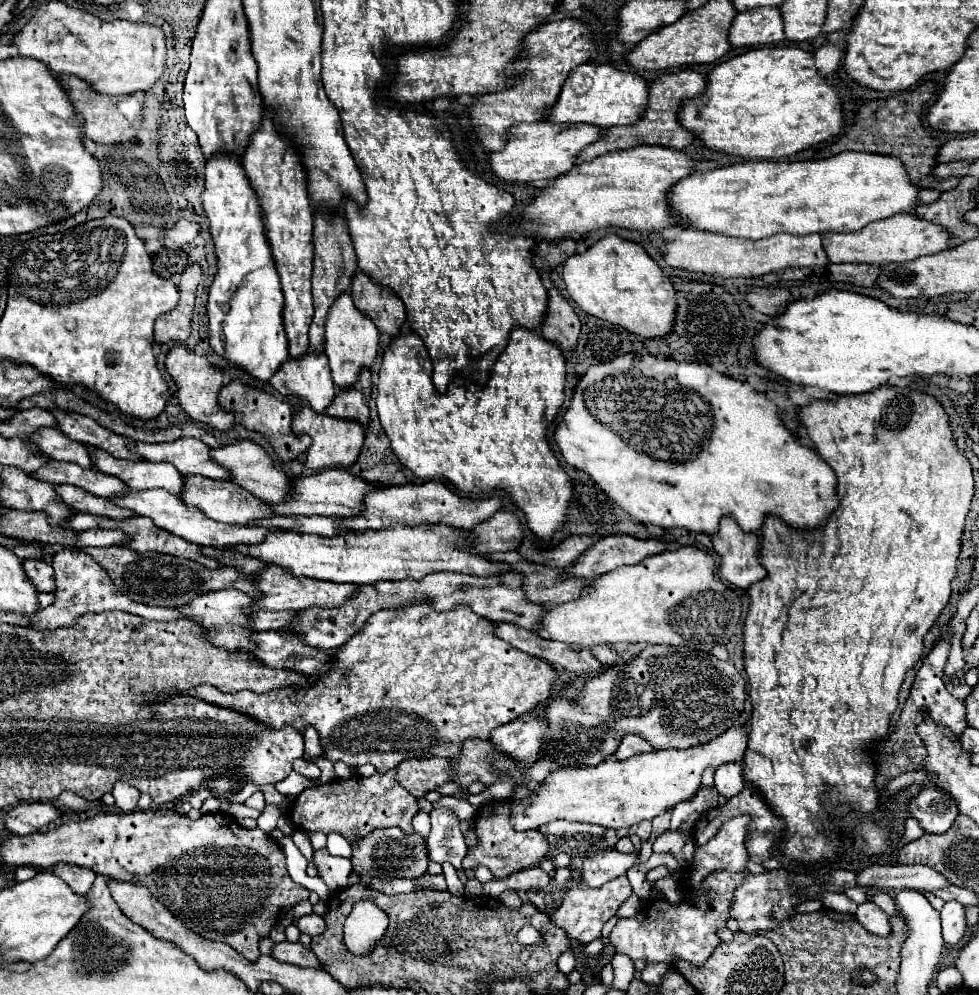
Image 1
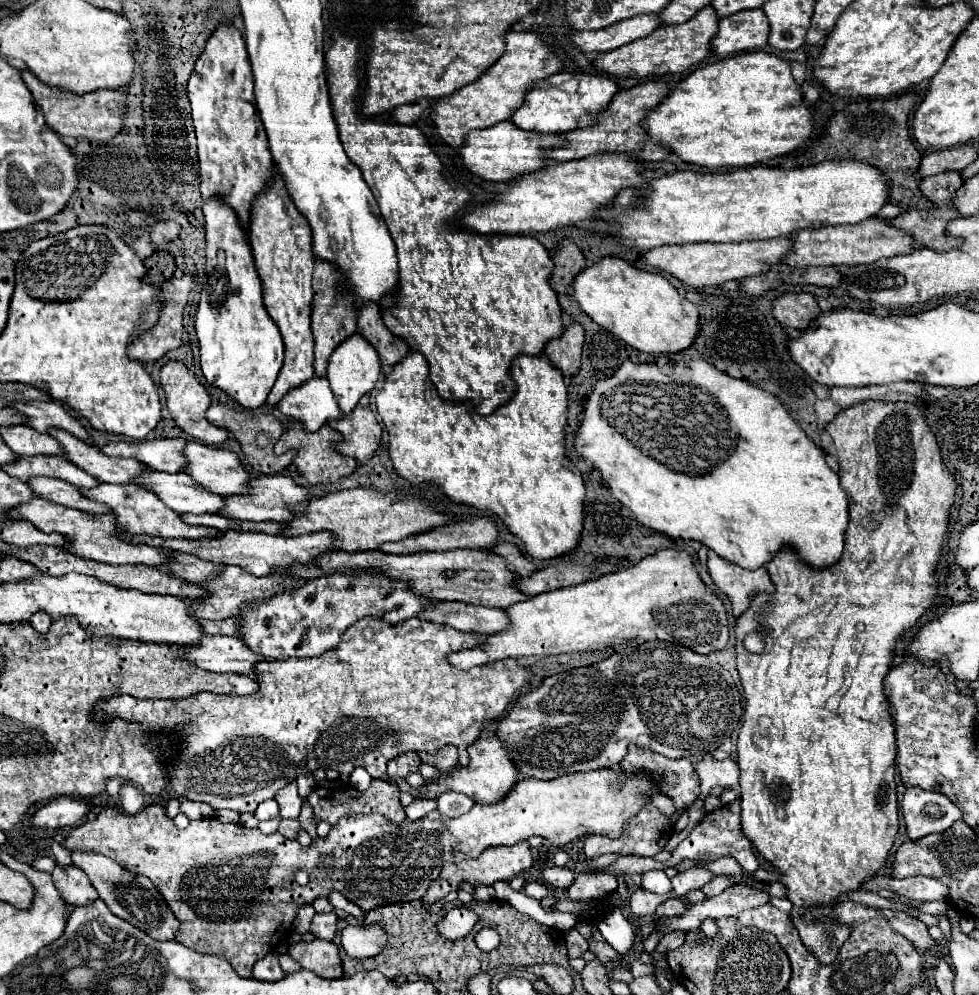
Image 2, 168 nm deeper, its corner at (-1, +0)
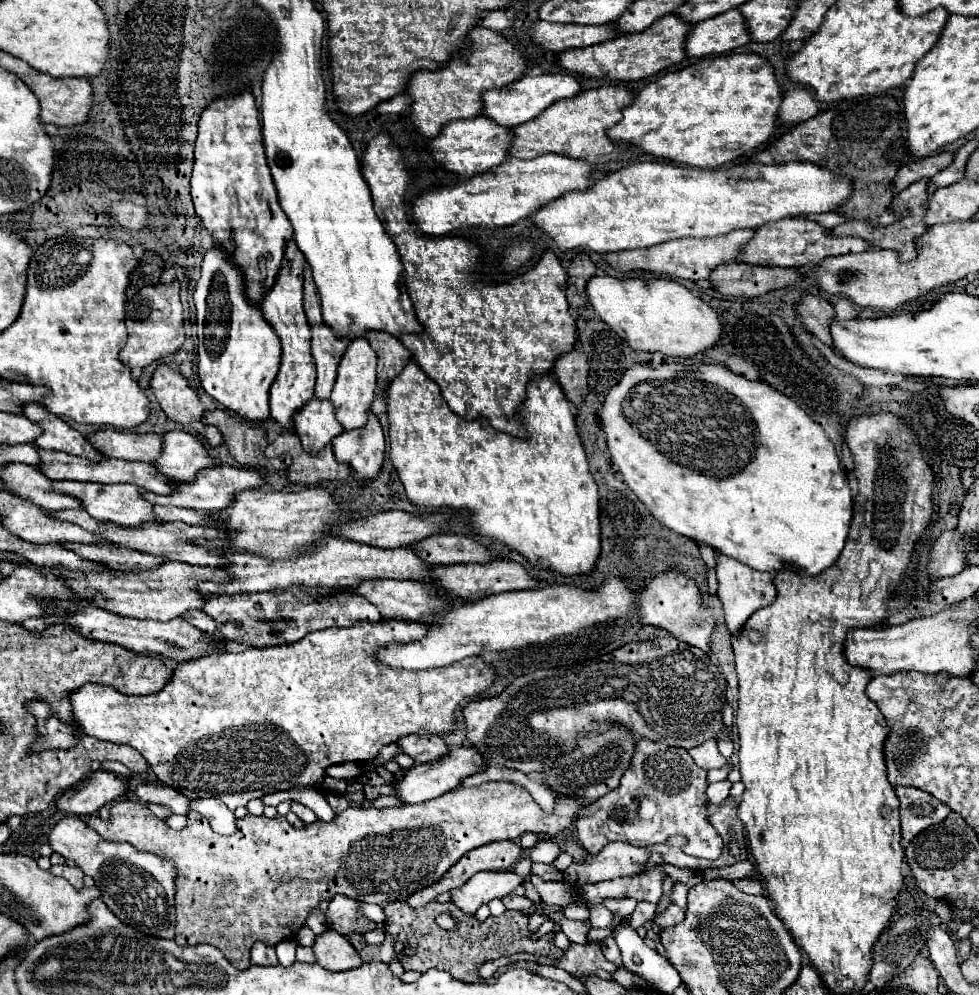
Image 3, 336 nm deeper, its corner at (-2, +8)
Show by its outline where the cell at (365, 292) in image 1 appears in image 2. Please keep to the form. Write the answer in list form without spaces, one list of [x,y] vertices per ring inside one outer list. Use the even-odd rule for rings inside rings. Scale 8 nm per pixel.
[[[365,302],[359,308],[359,320],[357,320],[357,332],[367,338],[375,350],[379,352],[379,358],[383,364],[393,366],[395,362],[403,360],[409,354],[409,346],[403,338],[395,336],[381,318],[381,310],[377,302]]]

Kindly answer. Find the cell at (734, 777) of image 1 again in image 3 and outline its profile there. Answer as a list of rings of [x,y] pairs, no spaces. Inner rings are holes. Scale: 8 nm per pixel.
[[[708,740],[702,742],[700,746],[694,746],[688,750],[688,754],[694,758],[694,762],[702,768],[702,770],[712,770],[712,768],[722,768],[728,764],[728,760],[718,752],[716,740]]]

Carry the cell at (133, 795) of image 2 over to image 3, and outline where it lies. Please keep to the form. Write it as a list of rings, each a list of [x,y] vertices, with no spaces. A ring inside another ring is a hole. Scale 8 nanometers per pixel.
[[[142,784],[134,790],[136,798],[143,803],[160,804],[166,806],[174,814],[188,814],[188,798],[168,786]]]

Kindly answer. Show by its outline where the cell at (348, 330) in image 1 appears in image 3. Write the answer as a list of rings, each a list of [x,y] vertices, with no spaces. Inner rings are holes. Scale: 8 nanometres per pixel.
[[[360,338],[350,342],[350,346],[346,348],[342,362],[338,366],[338,378],[330,396],[334,404],[336,420],[344,426],[344,430],[356,430],[366,426],[366,420],[374,402],[374,390],[376,390],[376,354],[370,348],[368,340]]]

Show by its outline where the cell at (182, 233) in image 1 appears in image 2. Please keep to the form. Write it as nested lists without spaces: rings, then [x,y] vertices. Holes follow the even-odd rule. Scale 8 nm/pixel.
[[[165,220],[165,222],[155,222],[151,226],[151,240],[155,246],[163,246],[167,242],[171,242],[173,238],[177,238],[181,234],[181,226],[177,222]]]

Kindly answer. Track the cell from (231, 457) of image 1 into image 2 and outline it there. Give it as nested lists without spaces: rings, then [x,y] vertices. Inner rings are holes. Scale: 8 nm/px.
[[[191,440],[185,446],[185,456],[189,460],[185,472],[209,492],[217,492],[221,496],[249,492],[249,482],[253,476],[243,468],[233,450]]]

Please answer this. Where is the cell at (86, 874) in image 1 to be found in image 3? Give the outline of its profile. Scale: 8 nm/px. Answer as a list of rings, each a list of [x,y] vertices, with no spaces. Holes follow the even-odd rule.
[[[64,864],[64,866],[52,866],[50,872],[54,876],[62,876],[66,878],[74,888],[82,888],[82,880],[84,880],[84,872],[78,868],[78,866],[70,866],[70,864]]]

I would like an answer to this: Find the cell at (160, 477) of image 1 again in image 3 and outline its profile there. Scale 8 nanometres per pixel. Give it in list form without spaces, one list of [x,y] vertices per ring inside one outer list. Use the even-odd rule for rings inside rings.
[[[26,404],[22,408],[24,416],[32,422],[36,422],[42,428],[42,436],[38,436],[36,444],[38,448],[44,450],[60,450],[72,456],[84,456],[90,460],[102,460],[104,456],[96,452],[88,440],[74,428],[70,428],[60,416],[50,414],[44,406],[40,404]]]

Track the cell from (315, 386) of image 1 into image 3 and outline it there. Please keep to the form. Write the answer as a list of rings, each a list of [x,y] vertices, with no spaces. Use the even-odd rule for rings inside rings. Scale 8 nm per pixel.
[[[310,400],[302,410],[294,416],[296,434],[302,440],[302,448],[306,452],[320,452],[328,444],[332,444],[334,436],[338,436],[344,428],[334,418],[334,406],[330,400]]]

